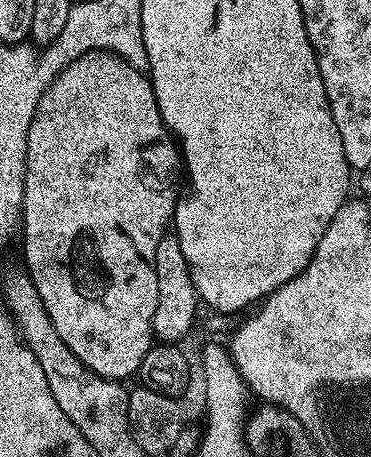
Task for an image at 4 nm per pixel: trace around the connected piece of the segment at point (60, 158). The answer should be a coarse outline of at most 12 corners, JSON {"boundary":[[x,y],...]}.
{"boundary":[[85,52],[27,134],[24,267],[108,380],[183,188],[153,82]]}

